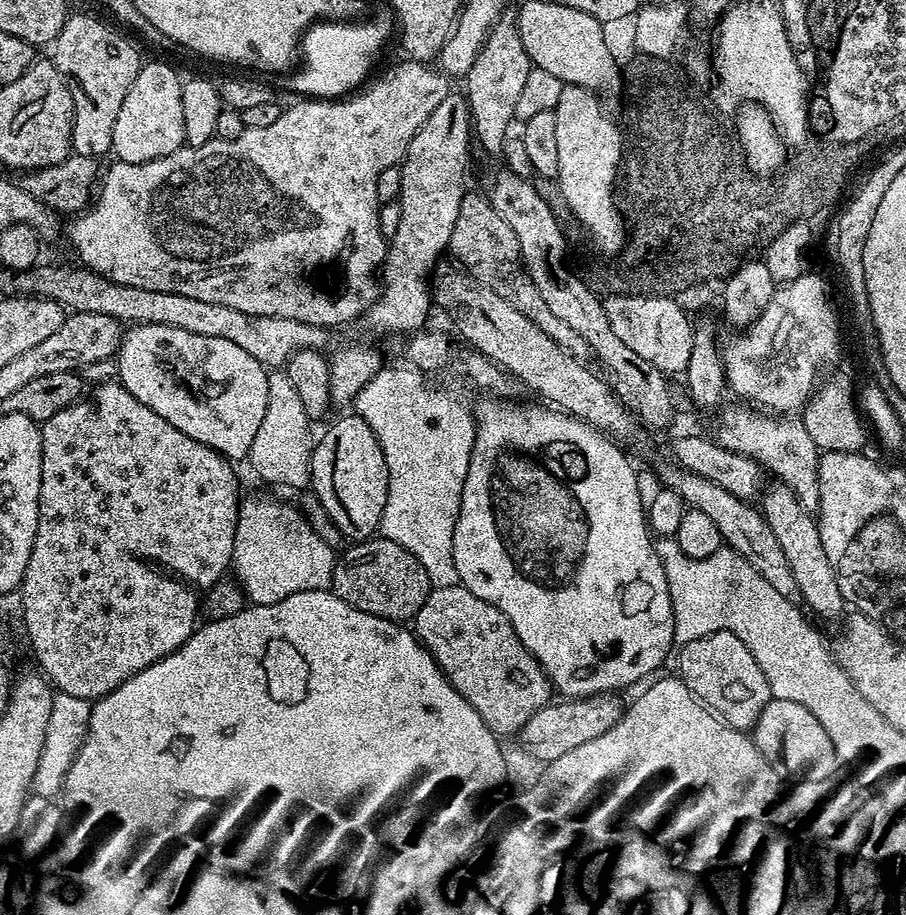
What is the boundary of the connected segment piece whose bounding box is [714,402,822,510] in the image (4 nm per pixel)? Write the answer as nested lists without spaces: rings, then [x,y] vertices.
[[[744,402],[725,403],[719,409],[714,439],[726,450],[750,456],[777,477],[779,483],[788,485],[792,492],[810,510],[819,509],[820,483],[818,466],[822,455],[814,438],[806,431],[803,419],[796,414],[769,414]]]

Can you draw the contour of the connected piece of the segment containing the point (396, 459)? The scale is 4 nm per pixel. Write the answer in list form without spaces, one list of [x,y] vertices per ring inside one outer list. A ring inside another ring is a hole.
[[[415,367],[388,368],[380,371],[362,386],[354,401],[355,415],[361,416],[374,434],[384,451],[386,470],[388,471],[388,497],[382,510],[379,535],[390,542],[398,542],[418,562],[430,578],[433,588],[454,586],[460,583],[458,570],[454,566],[452,539],[454,526],[458,522],[458,510],[462,502],[462,486],[466,470],[470,466],[470,454],[476,437],[476,417],[471,407],[467,408],[456,396],[448,392],[439,392],[427,384],[425,373]]]

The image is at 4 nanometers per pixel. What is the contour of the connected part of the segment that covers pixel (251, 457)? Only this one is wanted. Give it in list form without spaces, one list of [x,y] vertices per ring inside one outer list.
[[[269,371],[266,415],[262,417],[262,426],[258,426],[258,434],[254,434],[254,446],[250,446],[247,463],[252,463],[253,470],[268,484],[307,489],[312,478],[314,435],[311,427],[306,406],[302,406],[302,398],[298,398],[298,390],[294,390],[287,371]]]

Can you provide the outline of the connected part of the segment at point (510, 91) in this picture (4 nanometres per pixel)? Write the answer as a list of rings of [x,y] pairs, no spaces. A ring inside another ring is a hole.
[[[508,14],[501,15],[490,30],[482,50],[478,50],[478,58],[474,60],[474,66],[466,77],[466,99],[472,110],[474,136],[486,151],[494,154],[502,152],[504,139],[510,135],[511,128],[508,127],[516,120],[516,107],[518,97],[522,94],[522,85],[531,69],[532,60],[526,54],[526,46],[522,46],[515,19],[511,15],[508,17]]]

